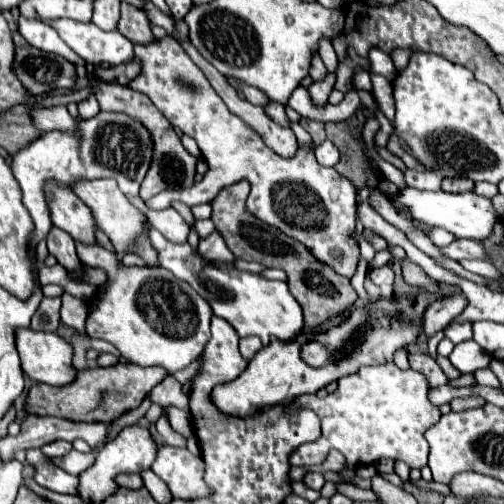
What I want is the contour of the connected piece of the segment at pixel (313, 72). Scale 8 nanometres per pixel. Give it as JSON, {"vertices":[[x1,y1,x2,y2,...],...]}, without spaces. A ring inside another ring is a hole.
{"vertices":[[317,56,317,60,313,60,309,76,313,78,313,81,323,80,327,76,327,68,325,68,325,64,323,64,323,60,319,56]]}

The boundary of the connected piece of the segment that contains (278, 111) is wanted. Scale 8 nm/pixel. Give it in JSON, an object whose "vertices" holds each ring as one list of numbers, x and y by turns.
{"vertices":[[269,100,263,108,265,108,265,112,267,112,267,116,269,116,271,120,275,120,275,122,281,124,281,126,289,126,289,120,287,120,287,116,285,116,285,108,283,108,279,102]]}

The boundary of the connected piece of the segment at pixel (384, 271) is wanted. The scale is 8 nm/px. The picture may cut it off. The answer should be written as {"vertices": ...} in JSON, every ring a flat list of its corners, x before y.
{"vertices":[[389,266,375,268,375,270,371,270,371,280,377,286,391,286,393,284,393,270]]}

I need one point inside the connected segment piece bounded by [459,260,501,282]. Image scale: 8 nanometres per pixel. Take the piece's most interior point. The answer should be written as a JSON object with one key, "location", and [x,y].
{"location":[480,267]}

